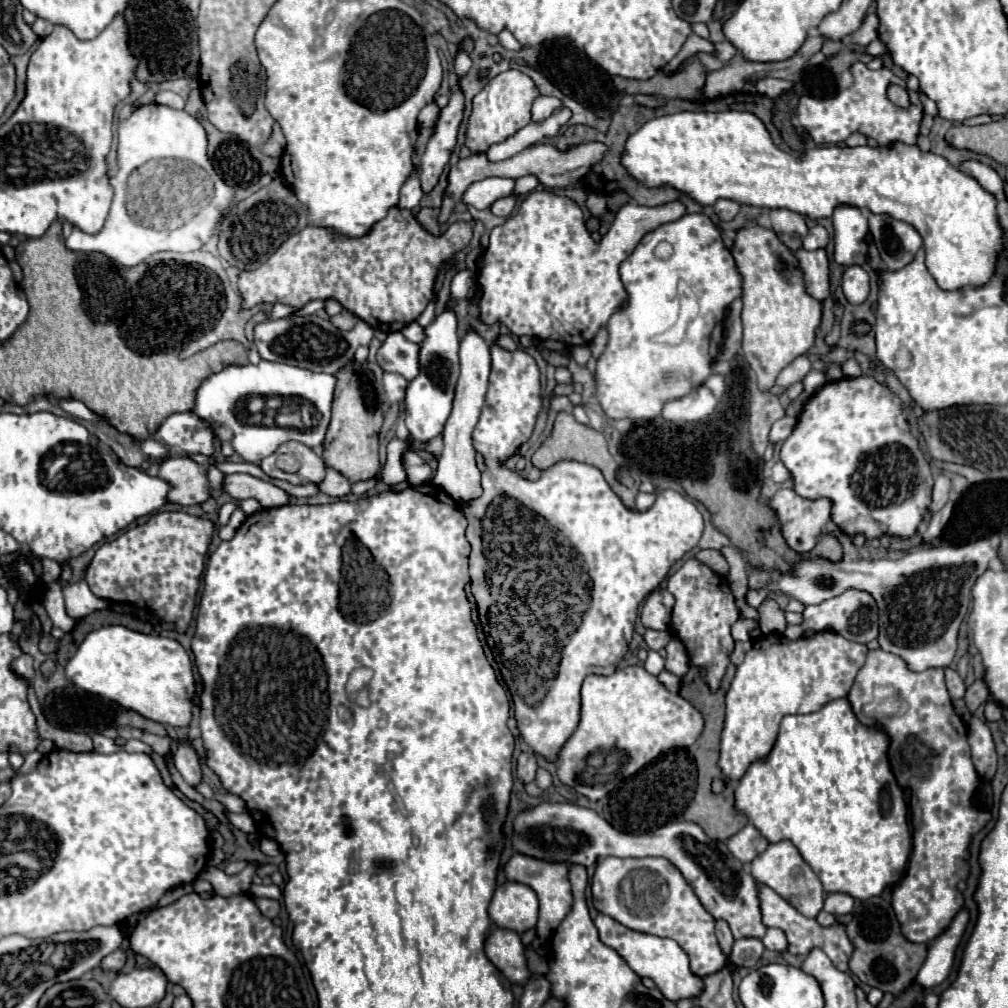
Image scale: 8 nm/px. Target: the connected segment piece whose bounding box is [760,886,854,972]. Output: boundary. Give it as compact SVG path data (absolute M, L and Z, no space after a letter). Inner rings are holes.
M760 886L760 902L762 902L762 922L770 928L772 926L780 928L786 934L790 954L810 954L812 948L820 948L820 950L826 952L826 956L832 960L832 964L838 970L848 972L848 960L850 960L850 952L854 952L854 944L850 944L850 938L846 936L844 924L834 922L832 926L820 926L814 918L802 916L782 896L778 896L774 890L770 890L766 886Z

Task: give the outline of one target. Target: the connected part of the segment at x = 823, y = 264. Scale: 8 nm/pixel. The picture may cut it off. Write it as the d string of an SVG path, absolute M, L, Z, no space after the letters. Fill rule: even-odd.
M798 250L796 252L800 266L806 276L806 288L808 294L814 296L818 302L826 300L830 294L830 282L828 282L828 256L826 250Z

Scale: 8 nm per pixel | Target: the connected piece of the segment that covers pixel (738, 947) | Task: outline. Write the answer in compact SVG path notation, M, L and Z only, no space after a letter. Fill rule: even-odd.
M740 938L734 942L730 960L744 968L754 968L764 952L764 944L758 938Z

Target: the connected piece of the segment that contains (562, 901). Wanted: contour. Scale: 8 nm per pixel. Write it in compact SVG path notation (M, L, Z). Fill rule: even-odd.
M514 854L512 860L504 866L508 880L520 882L530 886L540 900L540 920L538 920L538 936L540 938L550 938L558 924L566 918L566 914L572 908L572 888L570 888L570 868L566 868L566 864L542 864L542 860L530 860L530 856L522 856L522 854Z

